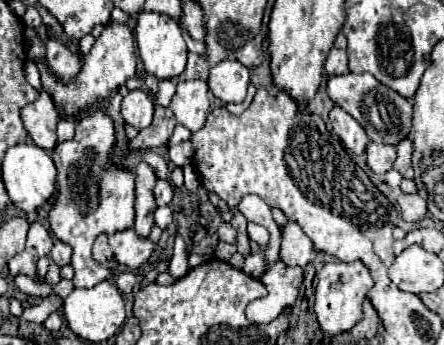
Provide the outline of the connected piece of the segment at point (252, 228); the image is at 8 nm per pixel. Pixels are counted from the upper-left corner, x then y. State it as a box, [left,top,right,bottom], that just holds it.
[248,222,270,246]

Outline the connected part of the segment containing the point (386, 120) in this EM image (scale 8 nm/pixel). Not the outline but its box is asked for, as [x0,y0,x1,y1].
[326,72,412,144]

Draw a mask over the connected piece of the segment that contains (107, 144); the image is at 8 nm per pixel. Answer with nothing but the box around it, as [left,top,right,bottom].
[48,108,136,288]

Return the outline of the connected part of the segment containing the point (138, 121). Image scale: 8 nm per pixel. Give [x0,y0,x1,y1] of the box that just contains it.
[120,90,154,130]

